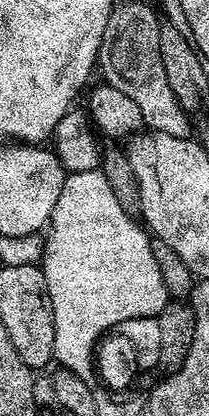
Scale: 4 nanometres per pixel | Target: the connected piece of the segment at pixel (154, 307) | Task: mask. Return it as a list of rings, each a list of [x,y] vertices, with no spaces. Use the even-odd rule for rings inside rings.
[[[100,168],[69,173],[65,177],[47,234],[48,243],[45,241],[42,246],[42,269],[54,304],[54,358],[61,367],[82,376],[89,386],[93,377],[94,350],[105,332],[111,326],[122,324],[122,320],[155,318],[168,305],[170,295],[162,280],[162,272],[158,272],[158,260],[154,260],[153,239],[118,202],[110,180]]]

